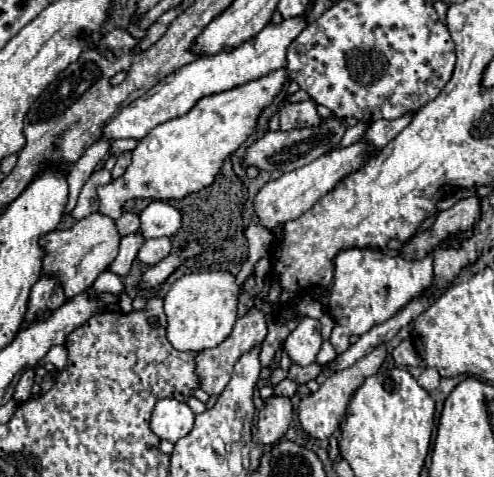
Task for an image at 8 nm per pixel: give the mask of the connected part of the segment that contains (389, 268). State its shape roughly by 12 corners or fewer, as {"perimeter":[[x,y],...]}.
{"perimeter":[[350,248],[336,256],[328,312],[350,334],[394,316],[432,284],[420,260]]}

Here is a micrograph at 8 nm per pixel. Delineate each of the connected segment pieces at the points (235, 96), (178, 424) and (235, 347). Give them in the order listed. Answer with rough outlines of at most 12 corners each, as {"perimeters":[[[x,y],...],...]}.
{"perimeters":[[[288,68],[148,132],[98,190],[118,220],[132,198],[180,200],[214,182],[288,82]],[[176,398],[156,402],[150,428],[176,442],[194,426],[194,412]],[[252,308],[220,346],[198,352],[204,392],[218,396],[232,366],[266,336],[274,314]]]}

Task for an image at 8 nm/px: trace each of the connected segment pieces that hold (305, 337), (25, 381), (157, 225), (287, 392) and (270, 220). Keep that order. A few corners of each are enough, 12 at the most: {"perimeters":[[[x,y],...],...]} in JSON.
{"perimeters":[[[302,318],[284,342],[300,366],[316,362],[322,324]],[[24,372],[16,384],[14,400],[30,398],[34,372]],[[164,202],[140,214],[144,238],[172,236],[180,212]],[[284,378],[274,386],[278,396],[294,396],[298,382]],[[366,144],[270,180],[254,216],[272,232],[296,220],[368,160]]]}

